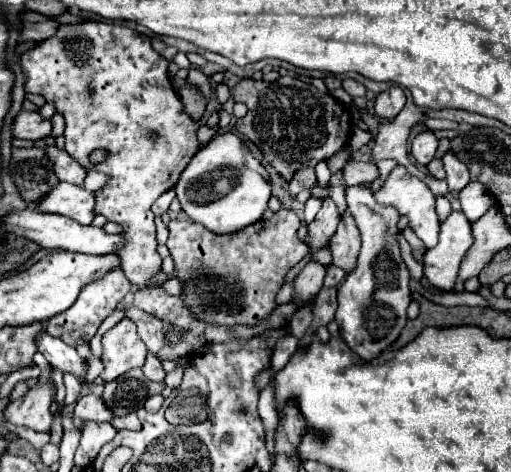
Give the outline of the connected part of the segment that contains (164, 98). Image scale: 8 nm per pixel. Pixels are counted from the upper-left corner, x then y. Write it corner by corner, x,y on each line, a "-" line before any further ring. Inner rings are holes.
84,20
78,24
60,24
52,38
38,42
20,58
20,66
26,78
26,92
44,96
44,100
48,104
54,104
56,112
62,114
66,120
66,152
74,156
74,160
86,172
96,170
108,174
108,182
104,184
104,188
94,192
94,212
122,226
120,236
124,238
124,246
116,254
122,262
126,278
140,288
150,284
150,278
160,270
162,264
162,258
156,252
156,226
150,206
160,194
174,188
182,170
200,148
200,142
196,138
198,122
192,122
190,116
182,110
180,96
172,88
168,76
168,64
170,62
164,56
152,50
150,36
144,36
140,32
136,34
126,26
92,20
-
152,134
158,134
158,138
152,140
-
98,148
108,150
110,156
102,164
94,166
90,164
88,156
92,150

